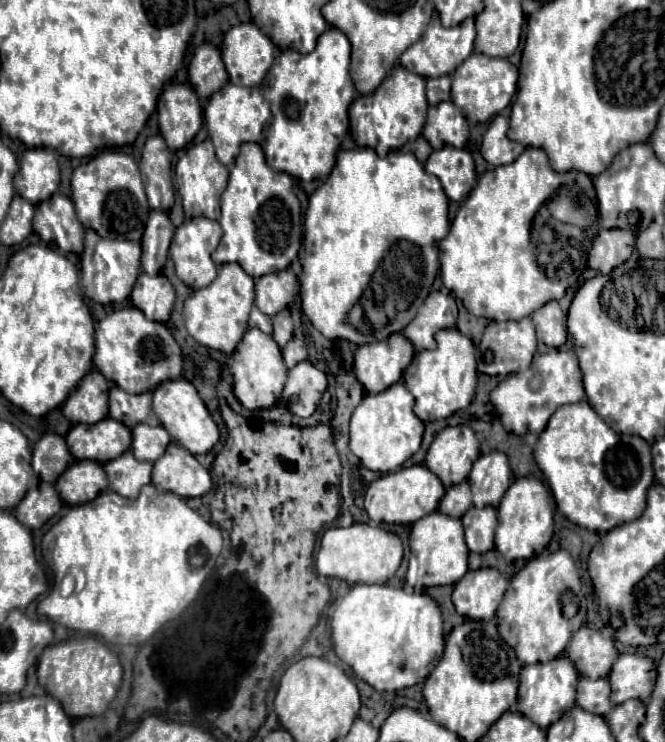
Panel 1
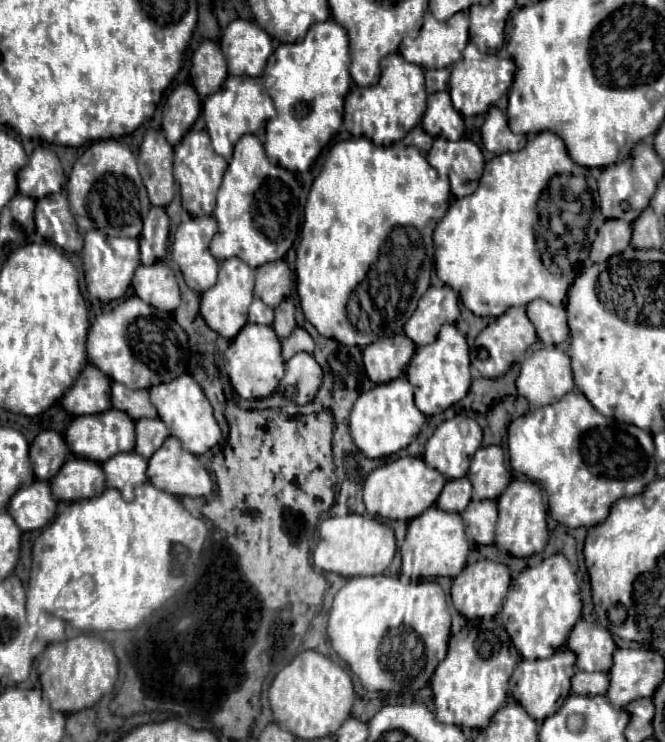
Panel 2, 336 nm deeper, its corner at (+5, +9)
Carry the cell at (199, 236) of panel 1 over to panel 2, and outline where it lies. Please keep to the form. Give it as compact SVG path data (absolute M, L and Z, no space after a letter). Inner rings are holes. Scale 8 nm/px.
M202 216L182 222L174 234L172 260L180 266L186 284L198 294L216 284L218 260L208 250L214 232L216 220Z

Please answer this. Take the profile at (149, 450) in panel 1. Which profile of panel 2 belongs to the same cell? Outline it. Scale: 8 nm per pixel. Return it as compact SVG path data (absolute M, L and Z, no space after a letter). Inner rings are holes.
M142 418L136 420L136 448L134 452L138 452L142 458L150 458L160 446L162 442L170 436L168 428L162 424L162 420L150 420L150 418Z

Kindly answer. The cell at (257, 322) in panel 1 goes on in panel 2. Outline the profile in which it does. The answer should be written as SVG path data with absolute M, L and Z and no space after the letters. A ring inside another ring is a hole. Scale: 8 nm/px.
M254 298L250 312L248 312L248 322L256 322L256 324L272 324L274 320L274 310L270 306L266 306L260 298Z

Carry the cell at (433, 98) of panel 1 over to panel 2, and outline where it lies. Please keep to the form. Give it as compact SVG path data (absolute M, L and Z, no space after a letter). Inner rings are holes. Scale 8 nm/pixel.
M444 68L444 70L426 70L426 92L428 94L434 94L434 92L440 92L440 90L446 90L448 88L448 78L450 78L450 70Z

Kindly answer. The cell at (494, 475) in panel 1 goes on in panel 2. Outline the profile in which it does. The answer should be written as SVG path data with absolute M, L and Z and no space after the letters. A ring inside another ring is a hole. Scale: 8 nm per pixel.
M500 446L480 448L470 464L468 480L472 482L472 500L496 500L512 476L504 466L504 452Z

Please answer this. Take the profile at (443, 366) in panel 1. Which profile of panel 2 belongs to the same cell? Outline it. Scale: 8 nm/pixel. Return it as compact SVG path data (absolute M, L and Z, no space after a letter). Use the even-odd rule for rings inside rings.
M444 324L434 344L426 344L416 350L408 364L406 378L416 388L414 402L418 410L426 416L442 414L446 408L460 402L470 388L470 358L464 334L460 334L454 324Z

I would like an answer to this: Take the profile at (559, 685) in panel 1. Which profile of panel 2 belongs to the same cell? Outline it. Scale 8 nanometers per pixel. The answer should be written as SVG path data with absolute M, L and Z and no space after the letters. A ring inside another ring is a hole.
M558 650L552 658L546 660L522 660L518 662L512 678L510 678L510 694L514 700L518 700L524 710L540 724L544 718L552 716L560 704L570 694L570 678L574 676L574 652L570 650Z

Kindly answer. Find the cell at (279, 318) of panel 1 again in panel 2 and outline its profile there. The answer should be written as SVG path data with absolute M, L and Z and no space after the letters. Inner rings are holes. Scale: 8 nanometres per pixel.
M284 300L276 310L276 318L274 318L274 332L278 334L278 338L286 338L294 328L296 328L296 320L294 320L294 304L290 300Z

